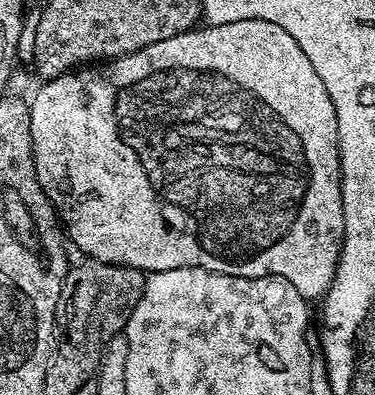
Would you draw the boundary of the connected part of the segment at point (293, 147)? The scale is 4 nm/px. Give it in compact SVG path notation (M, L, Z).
M229 21L229 25L206 25L196 26L190 31L169 37L169 41L157 41L157 45L149 45L137 53L123 55L119 59L112 59L102 65L87 65L82 69L69 71L65 75L58 75L55 79L48 79L38 84L39 92L32 99L29 99L31 108L31 140L33 141L33 157L35 158L35 168L37 169L37 181L41 181L41 189L49 197L49 201L55 207L55 214L58 215L62 230L66 238L79 251L84 251L87 259L96 259L102 263L112 263L113 265L125 265L144 273L152 271L164 271L165 269L185 269L186 267L196 267L206 271L216 271L225 273L233 277L265 277L266 275L276 275L285 277L297 293L308 301L322 300L327 291L331 288L331 283L335 279L335 270L339 264L339 254L343 248L343 230L345 229L345 217L343 216L343 181L339 173L339 134L337 133L337 109L333 109L333 101L329 97L329 89L325 89L325 81L317 77L317 69L313 69L313 61L305 57L305 49L281 29L273 21Z

